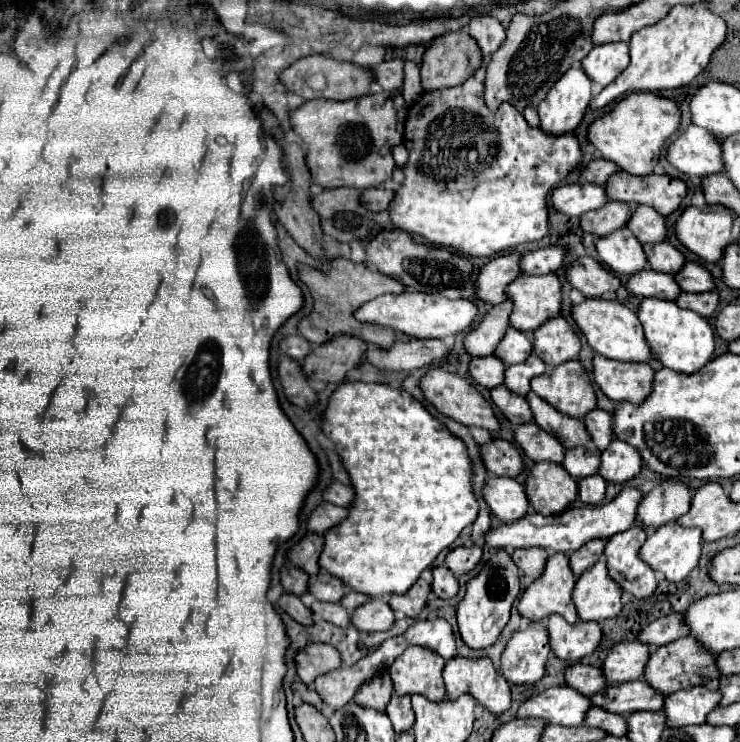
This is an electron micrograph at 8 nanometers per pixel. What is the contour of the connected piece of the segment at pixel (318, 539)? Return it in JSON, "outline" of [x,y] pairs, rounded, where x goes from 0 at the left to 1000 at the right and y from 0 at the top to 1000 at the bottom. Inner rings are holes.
{"outline":[[[416,718],[403,735],[395,737],[392,756],[424,778],[427,772],[432,772],[430,751],[432,751],[435,740],[438,740],[438,724],[427,721],[427,718]]]}

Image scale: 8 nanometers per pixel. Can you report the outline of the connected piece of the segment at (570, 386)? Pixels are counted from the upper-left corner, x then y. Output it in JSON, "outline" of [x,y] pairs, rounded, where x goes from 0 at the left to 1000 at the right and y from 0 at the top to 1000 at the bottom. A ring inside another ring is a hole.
{"outline":[[[765,487],[751,495],[751,505],[730,505],[719,513],[719,527],[749,546],[757,557],[786,565],[805,549],[805,532],[784,487]]]}

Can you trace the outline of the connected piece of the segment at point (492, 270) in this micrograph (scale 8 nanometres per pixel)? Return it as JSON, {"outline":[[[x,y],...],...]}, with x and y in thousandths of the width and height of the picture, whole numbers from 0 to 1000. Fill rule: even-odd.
{"outline":[[[686,341],[657,354],[643,371],[643,395],[659,411],[684,406],[684,387],[703,371],[703,341]]]}

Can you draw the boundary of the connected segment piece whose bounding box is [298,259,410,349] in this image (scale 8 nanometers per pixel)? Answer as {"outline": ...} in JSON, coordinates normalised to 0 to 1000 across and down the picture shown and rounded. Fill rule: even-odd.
{"outline":[[[454,349],[451,360],[446,368],[435,368],[430,363],[419,363],[414,357],[405,357],[405,379],[411,379],[419,389],[419,398],[424,403],[424,425],[422,433],[424,438],[405,438],[405,449],[422,462],[422,465],[435,465],[441,460],[446,460],[454,451],[476,451],[484,454],[500,465],[511,465],[514,470],[527,470],[535,460],[554,460],[551,451],[524,443],[524,441],[511,441],[511,438],[500,438],[500,435],[486,435],[478,427],[478,419],[492,411],[495,406],[519,398],[519,395],[543,395],[551,392],[549,384],[543,384],[541,379],[532,379],[530,373],[522,373],[511,365],[500,365],[495,357],[489,354],[478,354],[473,349]]]}

